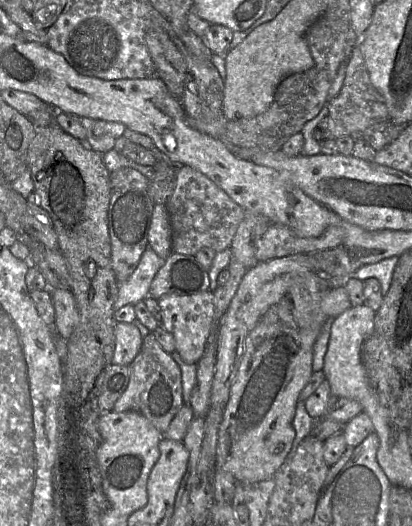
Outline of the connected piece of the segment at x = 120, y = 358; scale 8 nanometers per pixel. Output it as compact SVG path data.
M116 322L113 364L129 366L141 350L144 337L133 323Z

